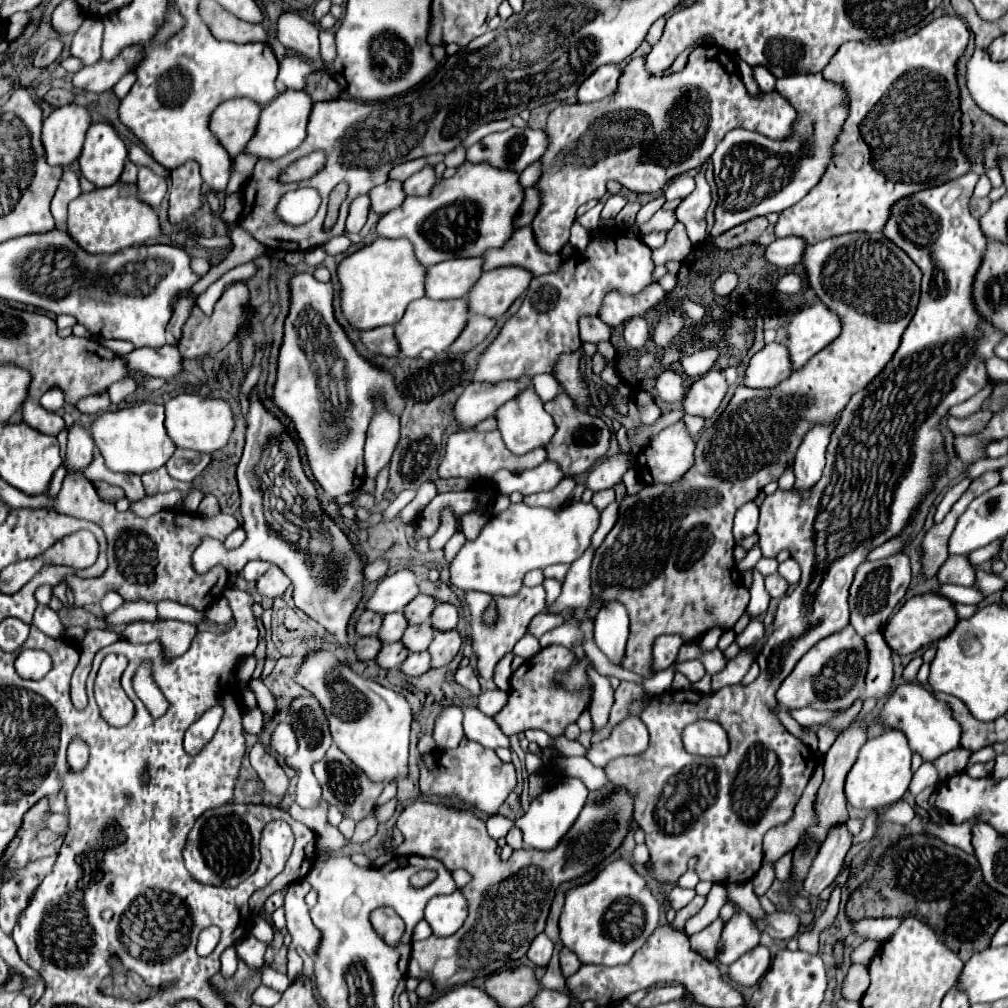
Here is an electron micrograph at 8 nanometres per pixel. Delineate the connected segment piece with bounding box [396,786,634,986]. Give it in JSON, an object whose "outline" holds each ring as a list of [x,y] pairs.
{"outline":[[[616,786],[602,800],[588,802],[574,826],[566,832],[560,844],[548,852],[536,848],[520,848],[504,862],[498,856],[497,842],[487,833],[484,820],[472,812],[446,808],[430,802],[414,802],[398,816],[398,830],[404,842],[396,848],[398,856],[430,856],[440,860],[448,870],[464,868],[472,880],[460,888],[468,900],[468,918],[456,936],[440,940],[430,936],[420,942],[412,942],[412,956],[408,962],[408,974],[412,978],[430,978],[432,968],[440,958],[456,958],[458,974],[452,974],[450,986],[470,982],[472,978],[492,976],[510,962],[522,958],[532,940],[544,932],[548,908],[556,894],[556,888],[564,882],[576,880],[590,872],[616,852],[630,832],[634,820],[634,794],[622,786]]]}

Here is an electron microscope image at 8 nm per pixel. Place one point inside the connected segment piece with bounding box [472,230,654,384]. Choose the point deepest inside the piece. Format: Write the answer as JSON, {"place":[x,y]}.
{"place":[530,342]}

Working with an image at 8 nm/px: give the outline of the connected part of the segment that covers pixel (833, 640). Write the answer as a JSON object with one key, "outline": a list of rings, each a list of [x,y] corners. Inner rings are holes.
{"outline":[[[846,626],[842,632],[824,638],[816,644],[792,670],[792,674],[782,682],[776,692],[776,700],[786,710],[798,710],[812,706],[816,710],[840,710],[850,708],[864,688],[866,676],[866,648],[864,640],[854,632],[852,626]]]}

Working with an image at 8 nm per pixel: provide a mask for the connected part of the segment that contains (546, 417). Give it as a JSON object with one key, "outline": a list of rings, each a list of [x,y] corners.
{"outline":[[[526,388],[522,390],[516,398],[504,402],[496,414],[494,414],[496,422],[498,422],[498,430],[502,434],[502,440],[506,444],[506,448],[516,454],[516,456],[522,456],[522,454],[528,454],[530,450],[534,450],[536,446],[546,446],[548,440],[554,436],[556,432],[556,426],[554,426],[554,420],[552,416],[544,410],[542,406],[542,400],[538,398],[538,394],[534,392],[534,388]]]}

